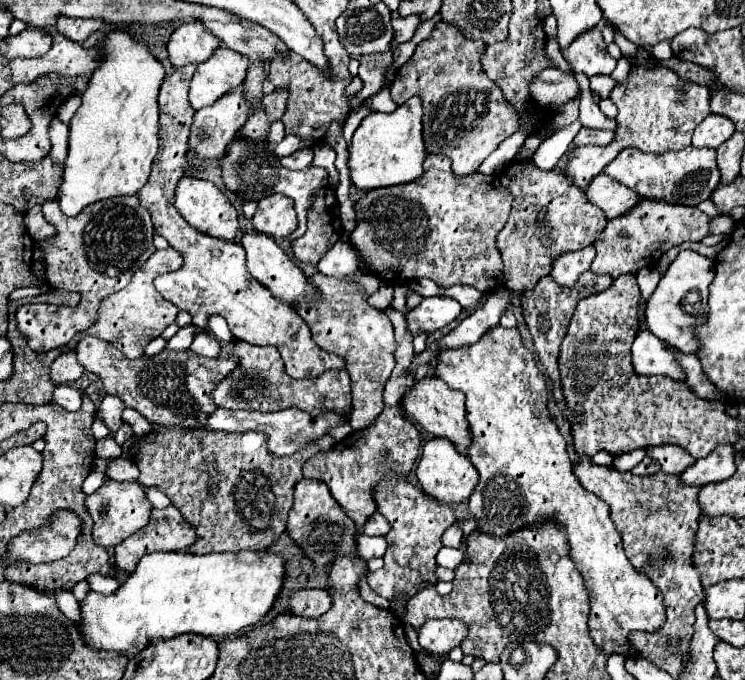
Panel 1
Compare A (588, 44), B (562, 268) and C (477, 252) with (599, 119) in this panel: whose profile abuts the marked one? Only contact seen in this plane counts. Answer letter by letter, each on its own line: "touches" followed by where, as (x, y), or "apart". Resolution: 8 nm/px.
A: touches (582, 73)
B: apart
C: apart

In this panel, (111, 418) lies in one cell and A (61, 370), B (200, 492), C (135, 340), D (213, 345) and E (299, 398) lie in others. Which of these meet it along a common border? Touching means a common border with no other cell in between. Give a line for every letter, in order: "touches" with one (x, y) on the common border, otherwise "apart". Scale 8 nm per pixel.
A: apart
B: apart
C: apart
D: apart
E: apart

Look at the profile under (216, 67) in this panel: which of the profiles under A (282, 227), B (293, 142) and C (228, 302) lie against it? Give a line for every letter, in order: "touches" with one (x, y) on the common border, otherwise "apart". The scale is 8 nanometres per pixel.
A: apart
B: apart
C: touches (189, 89)

